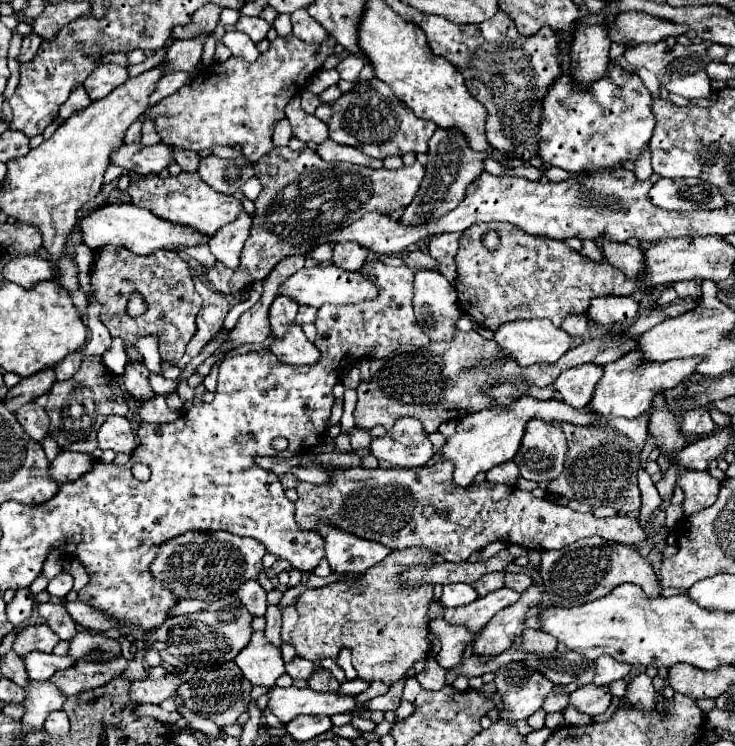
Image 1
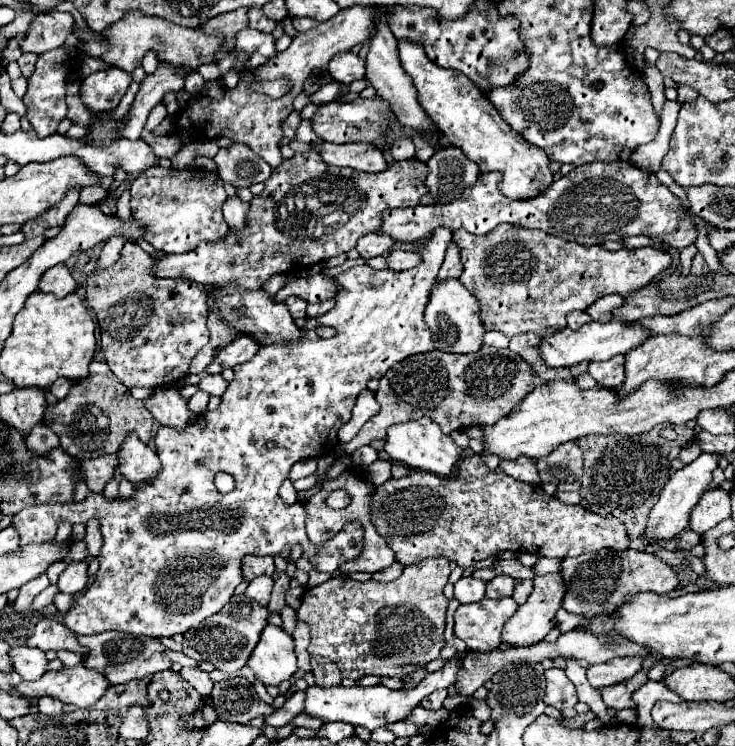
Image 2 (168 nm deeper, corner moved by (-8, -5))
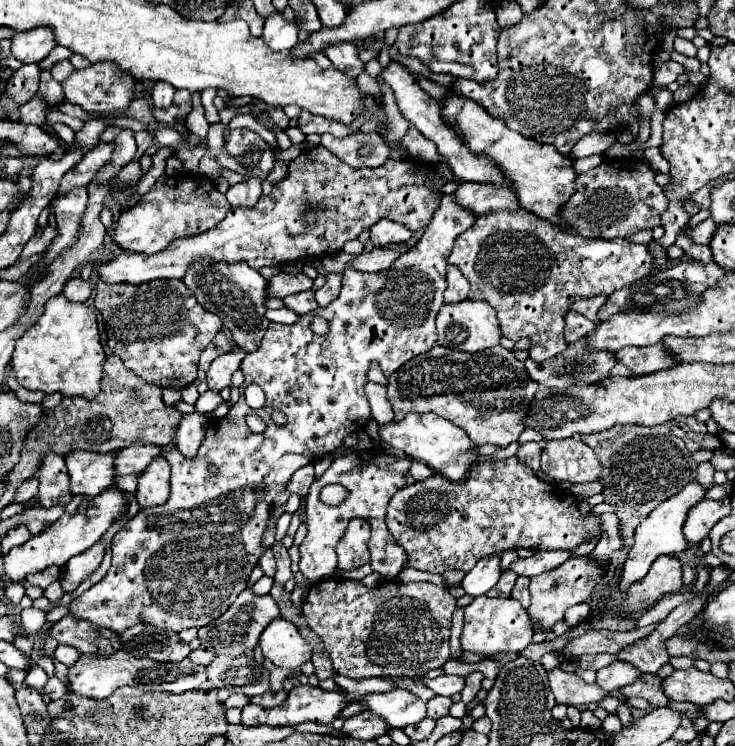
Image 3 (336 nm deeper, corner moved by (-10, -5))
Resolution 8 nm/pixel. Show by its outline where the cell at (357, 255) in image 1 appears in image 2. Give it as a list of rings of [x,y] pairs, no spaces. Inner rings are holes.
[[[368,233],[368,235],[360,237],[360,241],[358,241],[356,249],[358,249],[360,257],[362,257],[364,261],[368,261],[368,259],[374,259],[374,257],[378,257],[378,255],[388,253],[392,245],[394,245],[394,241],[392,241],[388,235]]]

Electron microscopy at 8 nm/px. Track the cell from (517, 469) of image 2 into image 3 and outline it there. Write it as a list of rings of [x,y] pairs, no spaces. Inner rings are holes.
[[[530,441],[530,443],[522,443],[516,455],[524,465],[528,465],[534,473],[538,473],[540,471],[540,453],[542,453],[542,445]]]

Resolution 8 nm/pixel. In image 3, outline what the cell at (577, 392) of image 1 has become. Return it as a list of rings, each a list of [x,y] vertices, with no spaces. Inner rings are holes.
[[[662,343],[650,347],[622,347],[620,351],[616,351],[616,359],[628,365],[636,377],[676,367],[674,359],[670,359],[670,355],[662,351]]]

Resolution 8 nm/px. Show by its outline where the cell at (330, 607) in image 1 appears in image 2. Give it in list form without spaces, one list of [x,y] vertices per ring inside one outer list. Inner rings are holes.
[[[428,557],[428,559],[422,559],[420,563],[416,565],[404,565],[402,569],[402,575],[390,583],[380,583],[380,581],[366,581],[366,583],[360,583],[360,581],[354,581],[354,579],[340,579],[340,577],[332,577],[328,579],[326,583],[318,585],[318,587],[310,587],[304,591],[304,597],[302,597],[302,605],[298,607],[298,619],[304,621],[308,627],[310,627],[310,645],[308,645],[308,653],[312,657],[320,655],[320,657],[326,657],[326,659],[332,659],[338,669],[342,671],[342,677],[348,677],[348,679],[360,679],[364,675],[378,675],[378,677],[398,677],[402,679],[404,675],[408,673],[414,673],[416,669],[420,669],[420,665],[412,663],[410,659],[438,659],[440,655],[440,649],[444,647],[444,627],[446,627],[446,607],[448,607],[448,599],[442,595],[442,589],[444,585],[448,583],[448,575],[450,575],[450,567],[448,567],[448,559],[444,557]]]

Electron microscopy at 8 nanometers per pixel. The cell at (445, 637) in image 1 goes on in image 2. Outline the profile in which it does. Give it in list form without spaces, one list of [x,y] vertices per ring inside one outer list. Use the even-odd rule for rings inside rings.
[[[452,657],[450,661],[446,661],[446,665],[430,675],[426,675],[418,687],[410,689],[410,691],[392,691],[384,685],[376,685],[376,687],[360,687],[360,685],[354,685],[354,687],[330,687],[330,689],[324,689],[324,687],[308,687],[306,689],[306,699],[304,699],[304,715],[308,717],[316,717],[324,723],[330,723],[330,721],[344,721],[344,723],[352,723],[352,725],[362,725],[366,729],[376,729],[376,727],[384,727],[386,723],[394,723],[394,721],[402,721],[410,711],[412,707],[416,707],[426,695],[430,695],[434,689],[444,689],[444,687],[450,687],[454,681],[456,681],[456,675],[462,667],[462,659],[460,657]]]

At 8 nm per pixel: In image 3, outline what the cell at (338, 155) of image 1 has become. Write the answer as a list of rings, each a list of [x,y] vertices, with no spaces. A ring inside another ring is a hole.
[[[356,131],[342,139],[324,133],[322,145],[330,149],[334,155],[338,155],[350,167],[378,167],[390,155],[390,147],[386,145],[384,137],[378,133]]]

